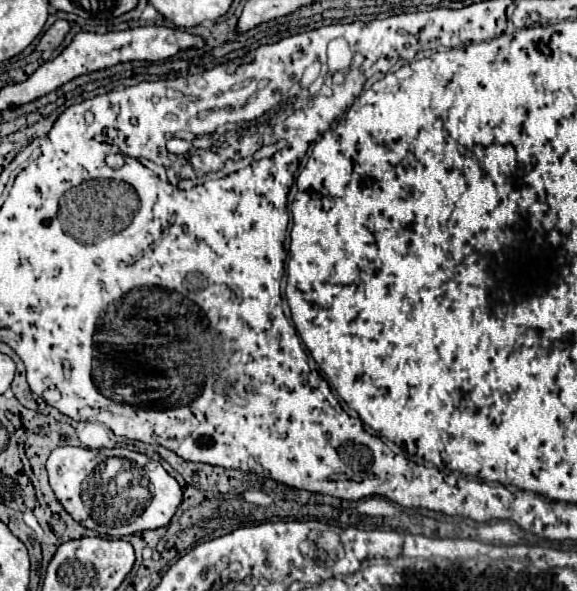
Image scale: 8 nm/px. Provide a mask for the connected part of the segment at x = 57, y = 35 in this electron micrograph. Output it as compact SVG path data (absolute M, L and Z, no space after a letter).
M56 20L54 26L40 38L36 50L38 52L46 52L46 50L56 50L62 42L64 42L64 36L70 32L70 24L66 20Z

